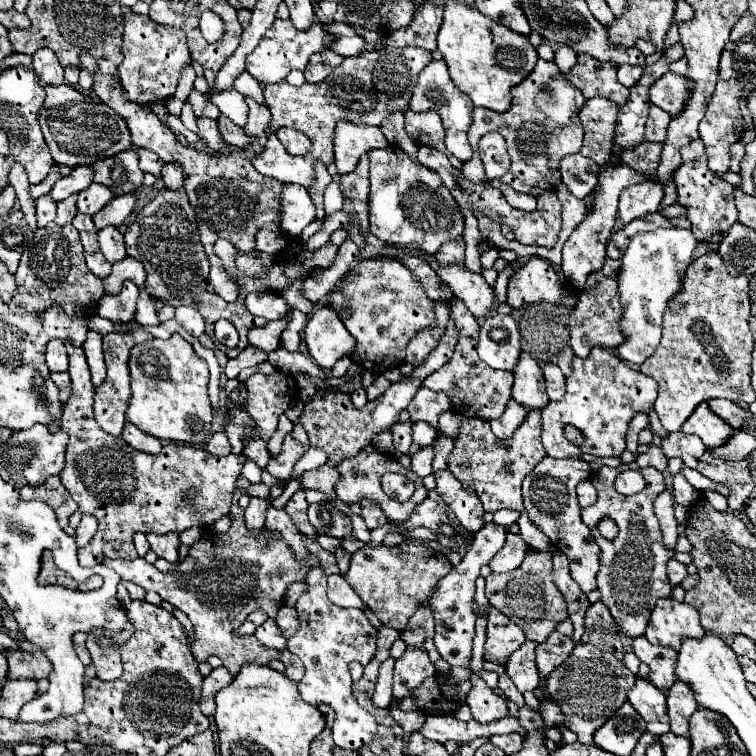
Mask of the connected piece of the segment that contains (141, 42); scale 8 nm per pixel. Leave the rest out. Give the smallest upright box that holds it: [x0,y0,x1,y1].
[118,11,192,103]

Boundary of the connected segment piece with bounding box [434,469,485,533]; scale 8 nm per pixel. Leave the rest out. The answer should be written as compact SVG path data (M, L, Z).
M448 469L436 471L434 475L436 475L436 491L448 503L460 525L466 527L470 533L476 533L484 526L482 519L485 511L482 509L480 499L474 495L474 491L462 487Z

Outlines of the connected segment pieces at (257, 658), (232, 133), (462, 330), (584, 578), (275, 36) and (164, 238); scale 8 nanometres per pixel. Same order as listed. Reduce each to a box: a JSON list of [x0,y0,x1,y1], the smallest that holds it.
[[104,505,306,675],[218,115,258,149],[424,299,514,421],[522,455,600,593],[246,19,334,83],[124,189,266,357]]

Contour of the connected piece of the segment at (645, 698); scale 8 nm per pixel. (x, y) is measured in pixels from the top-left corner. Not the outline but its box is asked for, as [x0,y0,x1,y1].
[628,679,670,735]

